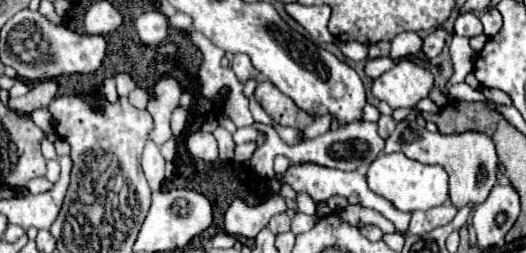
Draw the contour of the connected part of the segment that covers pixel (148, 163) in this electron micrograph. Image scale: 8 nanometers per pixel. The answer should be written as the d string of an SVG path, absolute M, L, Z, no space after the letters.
M153 142L145 144L145 152L143 152L141 164L143 164L143 172L147 176L147 182L149 182L151 190L153 192L161 190L163 180L165 180L165 160L163 160L157 144L153 144Z

